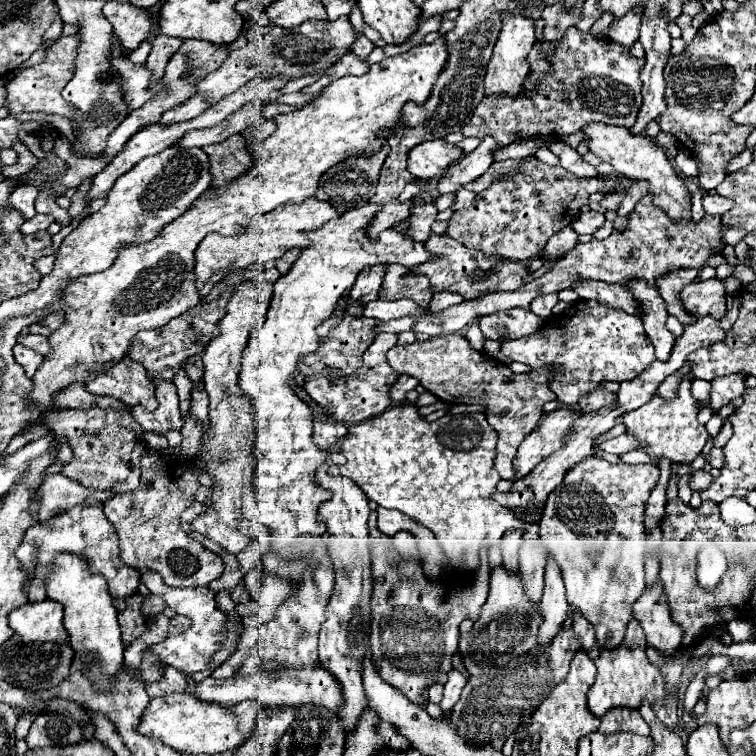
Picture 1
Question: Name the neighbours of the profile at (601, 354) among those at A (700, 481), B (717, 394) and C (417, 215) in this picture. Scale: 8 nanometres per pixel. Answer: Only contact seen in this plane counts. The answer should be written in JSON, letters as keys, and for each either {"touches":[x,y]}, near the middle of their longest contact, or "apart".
{"A":"apart","B":"apart","C":"apart"}

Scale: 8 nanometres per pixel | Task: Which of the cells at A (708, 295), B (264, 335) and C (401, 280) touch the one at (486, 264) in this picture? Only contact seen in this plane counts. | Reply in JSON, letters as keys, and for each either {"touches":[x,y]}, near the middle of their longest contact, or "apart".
{"A":"apart","B":{"touches":[427,260]},"C":{"touches":[423,275]}}

